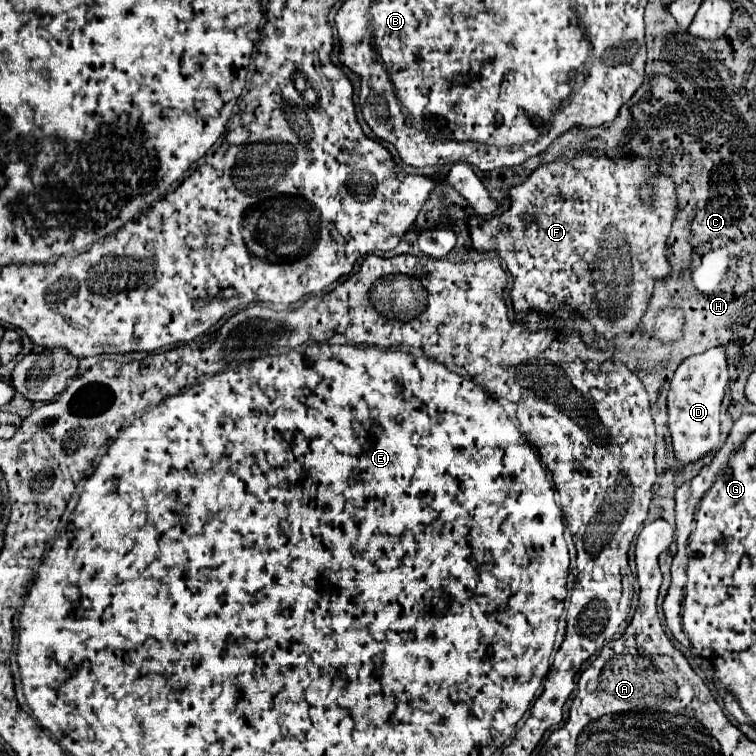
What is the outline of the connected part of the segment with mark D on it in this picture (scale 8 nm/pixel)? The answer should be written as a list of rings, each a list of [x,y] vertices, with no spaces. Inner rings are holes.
[[[715,347],[701,355],[689,357],[675,371],[667,397],[667,407],[669,407],[669,431],[673,441],[673,453],[679,463],[683,465],[695,463],[721,445],[719,407],[727,381],[729,373],[723,347]]]

